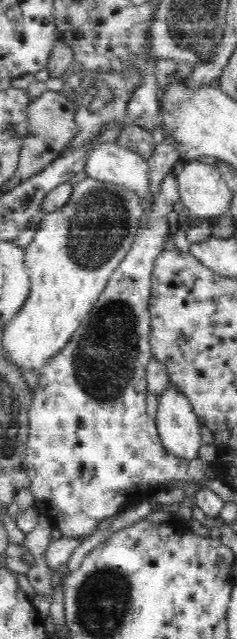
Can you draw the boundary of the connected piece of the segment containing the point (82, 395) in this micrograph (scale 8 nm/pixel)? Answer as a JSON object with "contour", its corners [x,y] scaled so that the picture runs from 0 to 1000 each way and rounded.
{"contour":[[[730,269],[688,282],[679,304],[637,338],[620,338],[620,332],[603,335],[595,366],[561,391],[485,423],[443,457],[363,493],[346,510],[249,552],[190,565],[156,579],[156,604],[139,607],[118,642],[127,678],[105,714],[110,745],[148,775],[143,795],[249,831],[253,842],[376,842],[451,811],[519,798],[519,792],[544,786],[540,776],[570,778],[578,770],[637,761],[679,762],[688,754],[726,751],[861,753],[869,745],[890,745],[890,739],[907,748],[928,746],[907,728],[848,723],[831,717],[789,721],[713,712],[658,678],[654,653],[616,643],[612,618],[624,606],[612,577],[646,560],[629,487],[641,429],[658,404],[696,391],[688,380],[713,363],[705,336],[755,315],[755,286],[747,272]]]}

